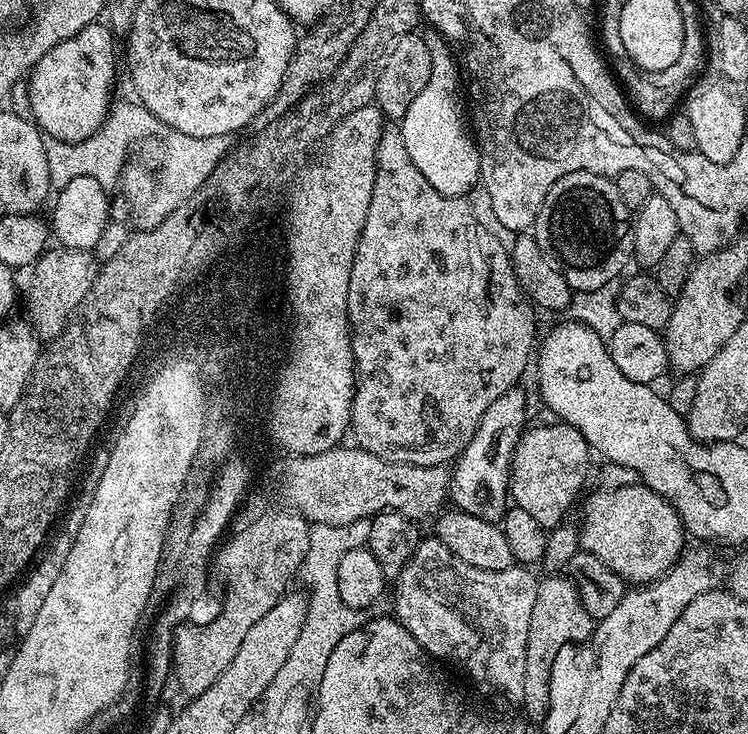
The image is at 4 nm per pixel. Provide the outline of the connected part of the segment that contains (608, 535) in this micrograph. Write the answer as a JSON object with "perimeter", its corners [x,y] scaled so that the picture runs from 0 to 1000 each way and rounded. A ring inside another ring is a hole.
{"perimeter":[[[860,657],[832,668],[797,668],[781,692],[775,745],[805,760],[841,797],[860,798],[894,779],[917,751],[917,721],[902,692]]]}

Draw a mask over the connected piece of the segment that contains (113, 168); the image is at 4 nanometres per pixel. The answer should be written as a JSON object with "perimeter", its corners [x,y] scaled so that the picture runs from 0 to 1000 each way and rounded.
{"perimeter":[[[158,136],[146,146],[138,172],[120,188],[104,195],[88,195],[70,187],[60,189],[68,251],[71,257],[79,259],[100,243],[118,241],[126,243],[140,259],[150,259],[159,248],[174,210],[180,206],[187,210],[189,223],[179,232],[184,240],[176,256],[176,279],[168,287],[179,296],[179,305],[209,308],[217,294],[247,282],[251,272],[263,267],[285,232],[311,203],[313,191],[305,184],[259,188],[243,183],[222,172],[186,138]]]}

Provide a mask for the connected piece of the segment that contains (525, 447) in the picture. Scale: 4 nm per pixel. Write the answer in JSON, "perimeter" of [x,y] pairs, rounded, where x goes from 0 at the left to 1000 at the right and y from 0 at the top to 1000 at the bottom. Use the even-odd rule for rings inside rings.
{"perimeter":[[[737,575],[723,583],[707,582],[690,605],[690,616],[684,621],[684,647],[682,650],[682,676],[689,691],[705,695],[723,717],[734,722],[755,713],[765,685],[775,676],[781,658],[786,654],[786,620],[789,612],[783,597],[771,583],[753,575]]]}

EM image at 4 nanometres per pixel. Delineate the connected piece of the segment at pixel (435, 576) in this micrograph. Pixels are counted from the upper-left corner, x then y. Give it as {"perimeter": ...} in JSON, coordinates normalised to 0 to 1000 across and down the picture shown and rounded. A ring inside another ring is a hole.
{"perimeter":[[[563,734],[527,790],[528,843],[548,858],[574,895],[600,899],[622,910],[639,931],[654,932],[679,948],[699,950],[703,875],[719,794],[718,786],[706,779],[701,771],[670,779],[639,777],[623,771],[588,736]]]}

